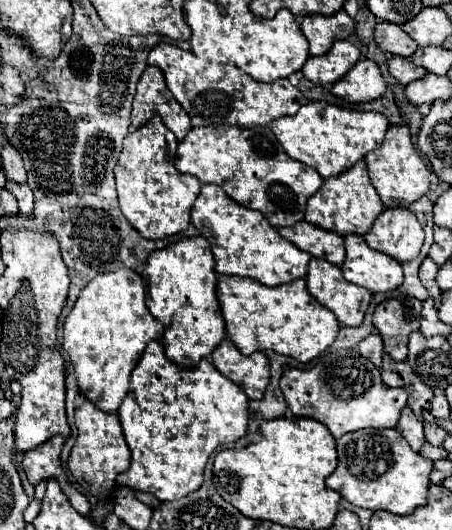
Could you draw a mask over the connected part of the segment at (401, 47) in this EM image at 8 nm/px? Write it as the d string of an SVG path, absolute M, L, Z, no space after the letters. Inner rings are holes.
M381 21L375 27L375 43L381 51L399 55L399 57L411 57L417 51L415 41L395 23Z

